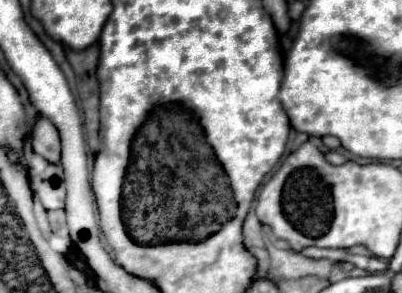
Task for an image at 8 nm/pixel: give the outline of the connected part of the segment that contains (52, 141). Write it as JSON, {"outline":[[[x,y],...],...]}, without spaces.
{"outline":[[[37,116],[37,120],[35,120],[33,132],[31,132],[31,146],[45,160],[59,162],[59,156],[61,156],[59,132],[45,116]]]}

